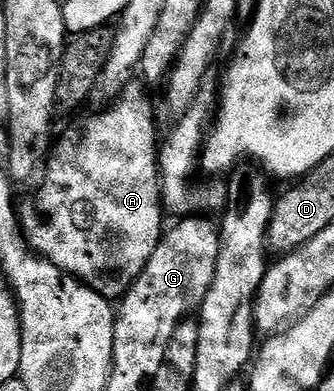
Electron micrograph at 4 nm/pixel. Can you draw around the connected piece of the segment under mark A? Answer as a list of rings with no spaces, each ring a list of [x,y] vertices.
[[[138,82],[128,83],[112,102],[116,103],[108,111],[93,116],[79,135],[67,135],[52,146],[41,172],[43,184],[39,187],[39,211],[43,216],[31,215],[21,223],[26,242],[36,255],[112,301],[127,294],[165,234],[159,173],[161,139],[155,136],[151,99],[143,92],[144,84]]]

